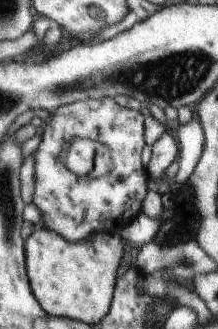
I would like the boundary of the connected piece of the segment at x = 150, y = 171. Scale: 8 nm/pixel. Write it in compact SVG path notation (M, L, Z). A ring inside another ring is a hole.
M170 129L152 145L151 159L146 165L147 175L151 183L165 173L177 155L179 155L178 140L173 130Z

